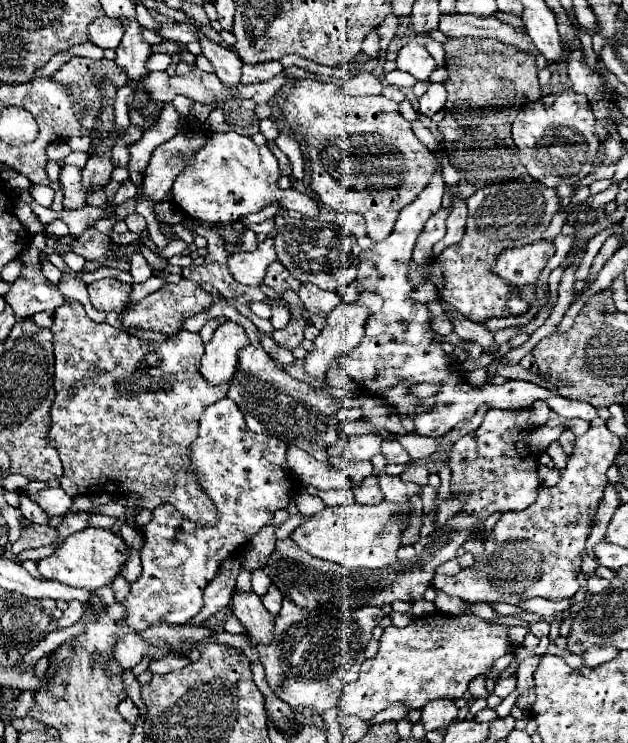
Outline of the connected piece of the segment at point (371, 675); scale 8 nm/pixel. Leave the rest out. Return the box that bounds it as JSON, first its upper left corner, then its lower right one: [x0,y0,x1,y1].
[340,612,510,720]

